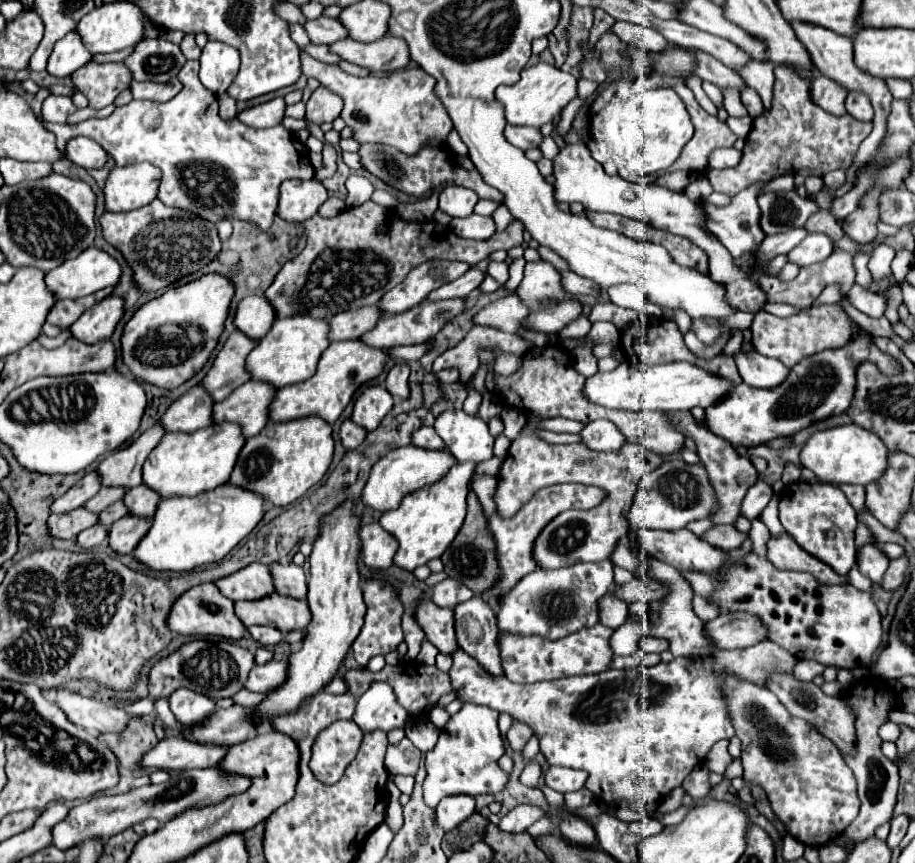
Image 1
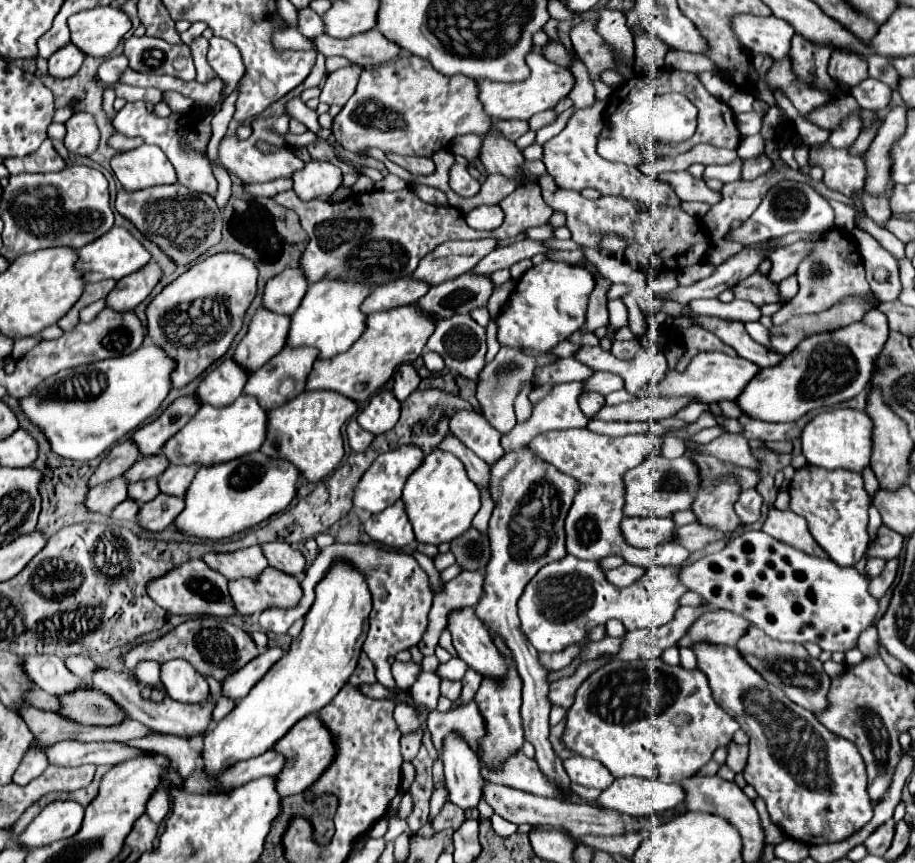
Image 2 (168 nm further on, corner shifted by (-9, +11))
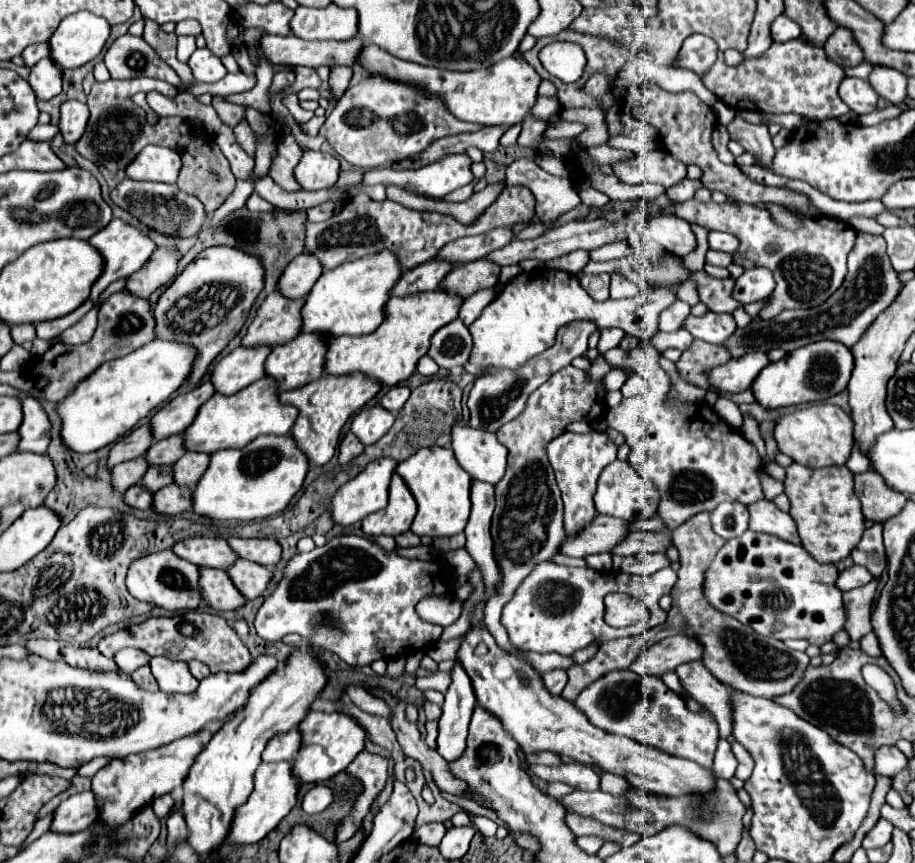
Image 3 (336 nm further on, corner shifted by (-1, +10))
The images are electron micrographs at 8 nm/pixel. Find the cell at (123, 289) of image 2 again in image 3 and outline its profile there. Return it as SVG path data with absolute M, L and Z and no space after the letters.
M157 248L151 256L151 260L135 274L129 276L127 290L133 292L135 296L151 296L159 286L169 284L175 274L177 274L177 262L179 262L179 252L177 248Z

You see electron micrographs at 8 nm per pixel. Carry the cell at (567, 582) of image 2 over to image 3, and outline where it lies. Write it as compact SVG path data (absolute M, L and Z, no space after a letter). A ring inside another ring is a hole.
M553 562L537 564L531 574L517 586L513 598L505 604L501 622L509 634L509 642L521 650L535 650L539 654L557 652L563 656L571 656L573 652L587 648L591 644L601 646L603 642L635 636L653 626L665 622L665 612L659 606L661 596L669 594L677 582L677 574L673 568L663 568L649 578L633 576L625 572L597 572L593 568L571 568L559 566ZM609 592L625 592L645 604L651 612L647 622L633 624L629 628L611 628L605 624L605 604L603 598Z

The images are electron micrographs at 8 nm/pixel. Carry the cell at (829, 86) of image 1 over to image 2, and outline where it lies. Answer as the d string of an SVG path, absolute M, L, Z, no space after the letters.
M833 51L829 61L829 75L849 87L867 79L867 61L851 51Z

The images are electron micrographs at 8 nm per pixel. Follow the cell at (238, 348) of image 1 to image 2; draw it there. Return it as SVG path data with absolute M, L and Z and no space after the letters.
M257 309L245 337L239 341L233 359L247 373L255 373L267 361L271 361L283 347L289 331L289 317Z

